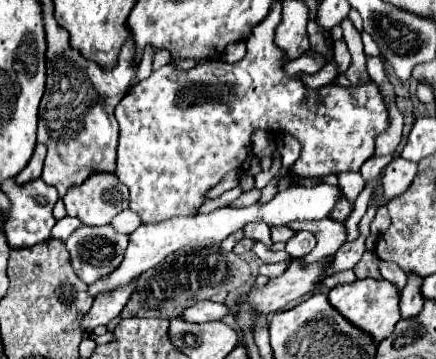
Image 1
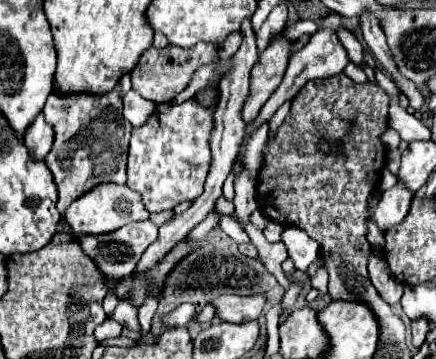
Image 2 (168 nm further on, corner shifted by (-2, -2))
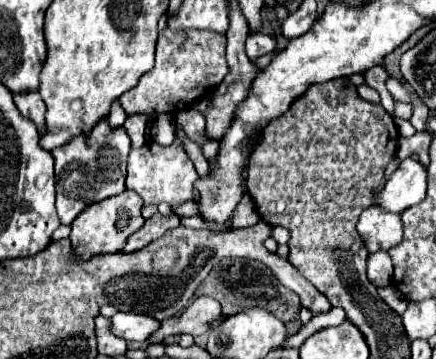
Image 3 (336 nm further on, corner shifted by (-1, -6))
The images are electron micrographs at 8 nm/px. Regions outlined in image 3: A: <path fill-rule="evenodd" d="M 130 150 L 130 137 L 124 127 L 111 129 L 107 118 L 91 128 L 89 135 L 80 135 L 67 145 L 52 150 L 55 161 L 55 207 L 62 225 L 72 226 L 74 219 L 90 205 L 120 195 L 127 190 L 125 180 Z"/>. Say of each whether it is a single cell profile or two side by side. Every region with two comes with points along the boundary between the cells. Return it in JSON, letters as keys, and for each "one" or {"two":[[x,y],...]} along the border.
{"A":"one"}

